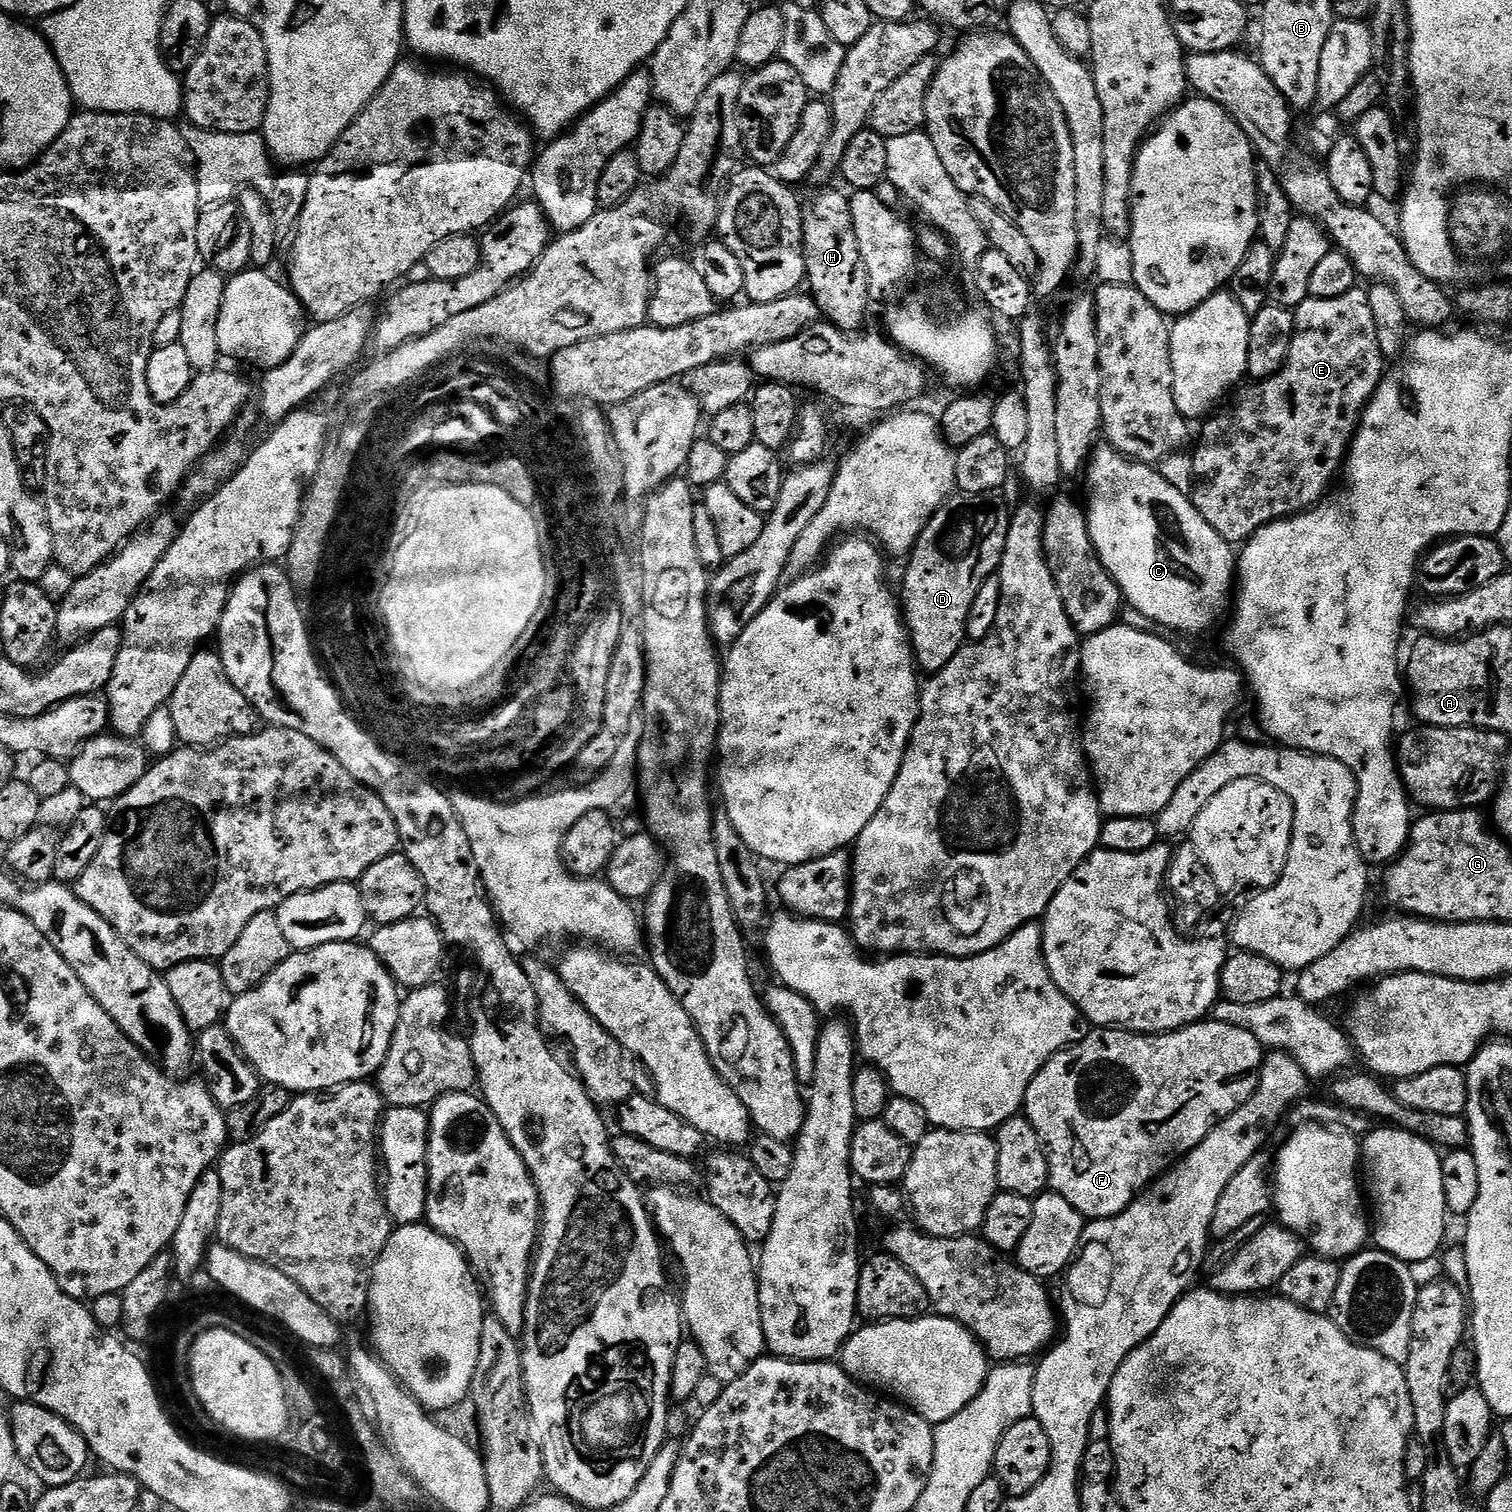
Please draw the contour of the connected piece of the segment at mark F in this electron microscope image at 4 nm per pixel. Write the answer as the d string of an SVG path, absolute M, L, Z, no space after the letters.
M1205 1018L1199 1024L1191 1024L1179 1028L1177 1032L1158 1032L1155 1034L1141 1034L1125 1032L1122 1028L1093 1027L1077 1044L1063 1048L1038 1074L1034 1074L1034 1082L1026 1090L1022 1115L1034 1126L1038 1138L1044 1143L1044 1153L1048 1155L1048 1188L1062 1194L1074 1210L1078 1210L1089 1221L1105 1220L1111 1216L1122 1214L1122 1210L1134 1203L1136 1197L1145 1191L1153 1182L1160 1179L1169 1168L1177 1162L1183 1161L1194 1146L1198 1146L1210 1134L1210 1130L1218 1127L1223 1120L1230 1118L1234 1110L1238 1110L1254 1095L1256 1087L1260 1085L1260 1067L1264 1065L1266 1050L1254 1038L1254 1034L1246 1034L1246 1030L1238 1030L1238 1026L1230 1026L1226 1022L1218 1022Z

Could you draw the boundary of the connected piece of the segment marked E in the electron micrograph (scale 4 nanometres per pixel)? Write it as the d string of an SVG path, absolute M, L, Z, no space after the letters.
M1354 287L1338 298L1306 299L1294 310L1294 315L1296 337L1292 340L1290 354L1286 358L1282 370L1270 377L1269 380L1249 383L1249 388L1241 387L1235 393L1237 396L1232 408L1221 407L1215 415L1205 419L1202 424L1204 429L1200 432L1200 445L1197 446L1196 452L1191 453L1195 480L1195 487L1190 493L1191 502L1198 510L1198 514L1202 514L1202 518L1206 518L1206 522L1210 522L1210 526L1214 526L1214 530L1218 530L1218 534L1222 534L1222 538L1233 546L1243 545L1258 529L1265 528L1267 524L1282 520L1286 516L1297 516L1300 512L1308 511L1309 508L1325 499L1326 493L1333 487L1332 479L1338 476L1342 468L1342 461L1348 455L1352 437L1355 436L1360 417L1364 414L1364 407L1376 393L1376 387L1380 385L1380 381L1386 376L1386 372L1384 372L1386 358L1376 341L1374 314L1370 310L1368 293L1363 287Z

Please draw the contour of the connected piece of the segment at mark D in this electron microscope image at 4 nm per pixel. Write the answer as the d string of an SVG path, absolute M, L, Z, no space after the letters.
M957 491L955 494L945 500L944 505L930 518L930 522L926 522L926 526L922 530L922 534L918 538L918 542L912 547L910 555L907 557L908 569L904 572L904 589L899 589L898 596L902 601L902 615L904 617L904 626L908 630L908 638L912 641L912 654L916 657L916 666L921 673L931 674L940 672L946 666L946 662L950 662L950 658L954 658L954 654L958 654L958 650L963 648L968 635L966 634L966 618L970 615L970 605L974 602L974 597L978 595L978 590L982 590L982 582L986 582L986 578L997 575L1000 563L1002 562L1002 554L1006 550L1006 538L1010 530L1010 508L1004 505L1003 495L989 494L966 494Z

